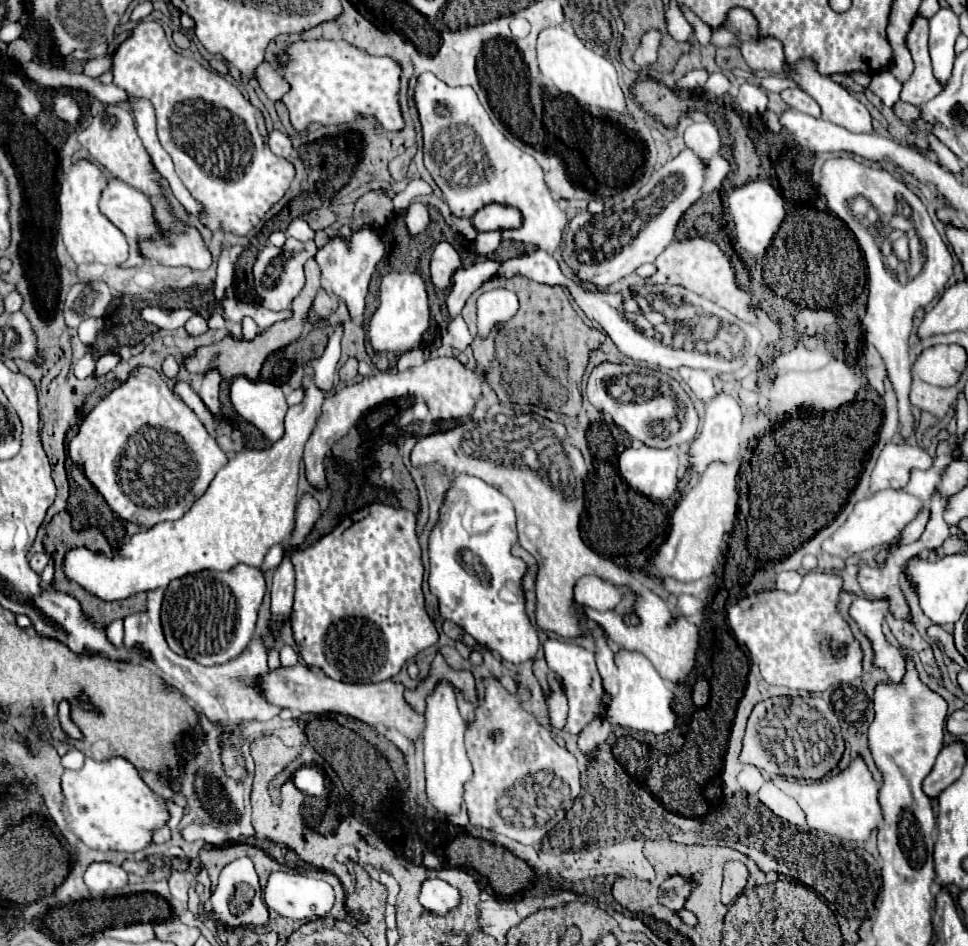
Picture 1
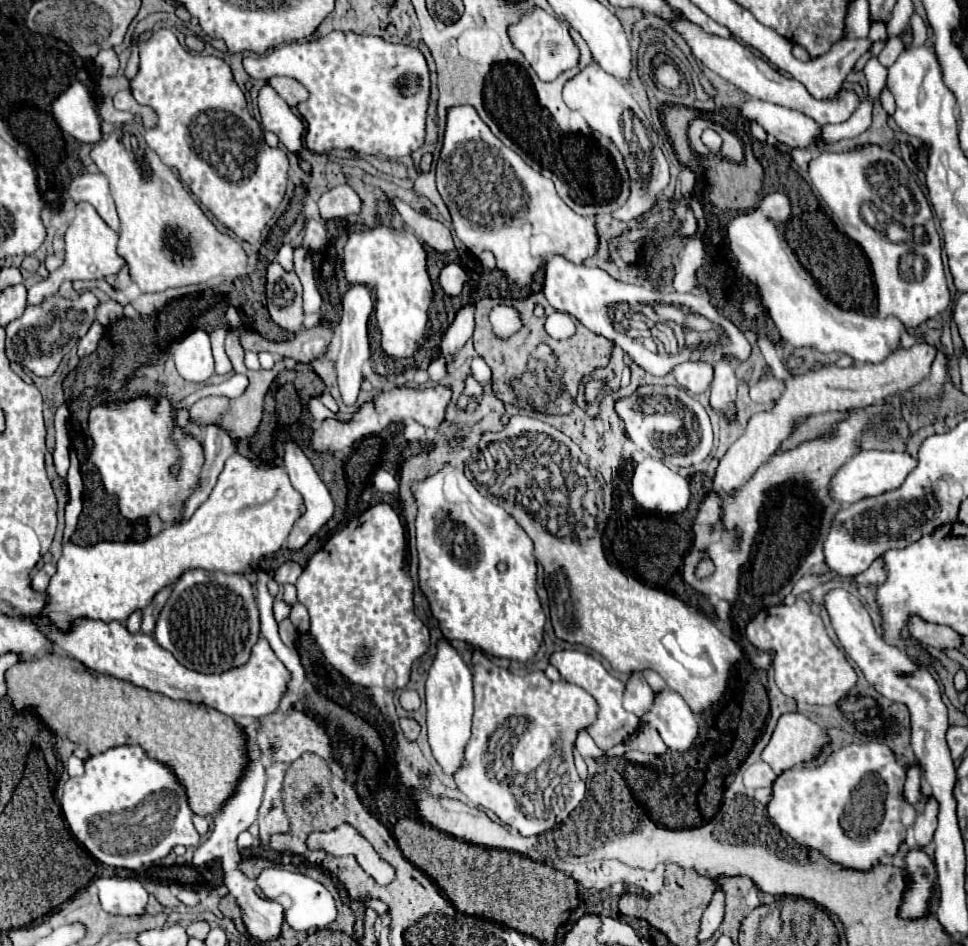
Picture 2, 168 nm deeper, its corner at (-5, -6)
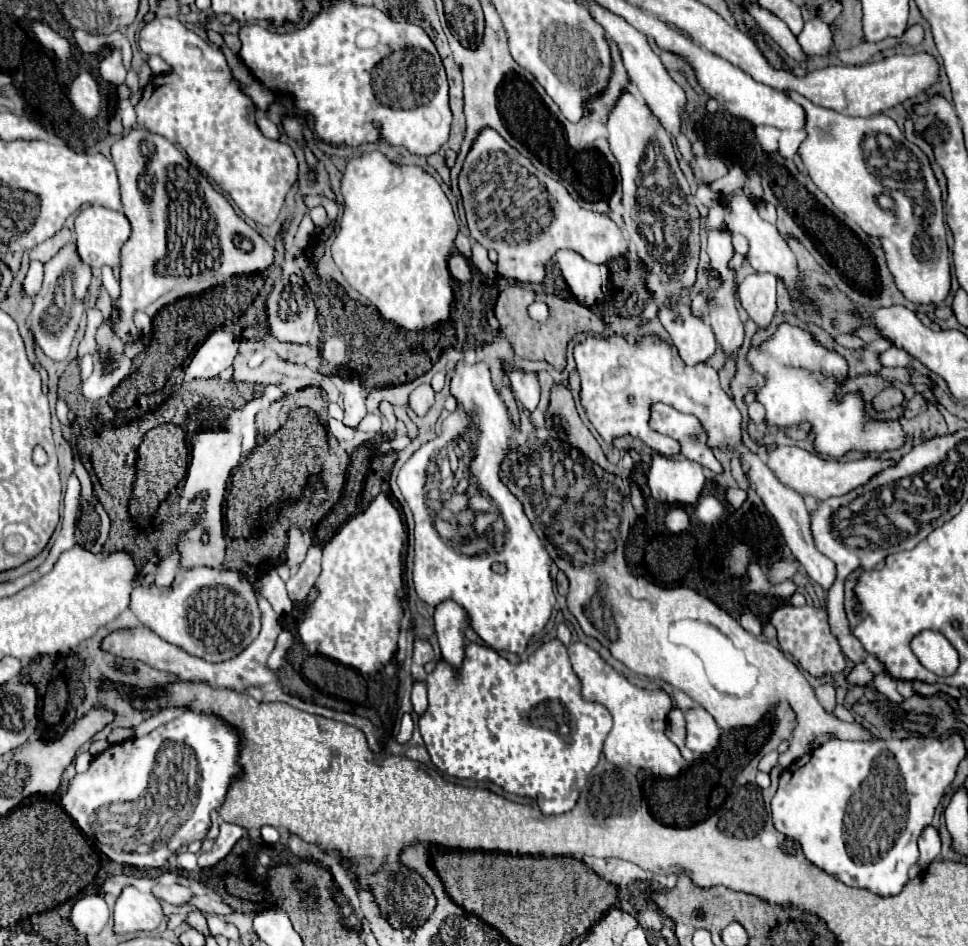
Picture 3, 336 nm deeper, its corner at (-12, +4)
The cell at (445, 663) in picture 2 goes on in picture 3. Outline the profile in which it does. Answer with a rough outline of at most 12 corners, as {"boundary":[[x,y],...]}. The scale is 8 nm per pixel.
{"boundary":[[456,602],[436,606],[442,660],[464,662],[466,612]]}

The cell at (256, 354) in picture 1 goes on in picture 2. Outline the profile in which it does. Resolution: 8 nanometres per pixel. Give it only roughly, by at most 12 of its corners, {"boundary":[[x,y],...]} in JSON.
{"boundary":[[273,370],[247,372],[241,398],[201,398],[189,408],[199,426],[221,422],[233,442],[255,436]]}

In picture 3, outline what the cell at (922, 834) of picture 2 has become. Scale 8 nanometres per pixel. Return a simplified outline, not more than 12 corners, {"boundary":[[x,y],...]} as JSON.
{"boundary":[[926,826],[918,838],[920,870],[940,854],[940,836]]}

